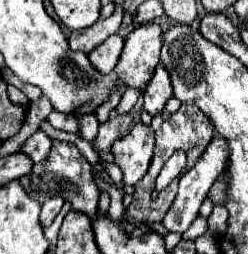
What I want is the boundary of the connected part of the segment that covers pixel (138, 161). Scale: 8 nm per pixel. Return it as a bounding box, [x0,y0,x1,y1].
[112,122,156,184]

